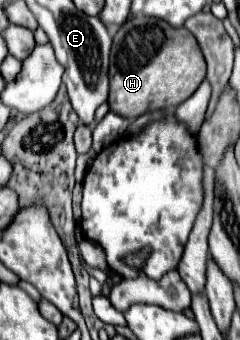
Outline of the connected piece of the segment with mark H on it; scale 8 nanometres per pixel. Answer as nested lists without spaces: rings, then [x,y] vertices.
[[[136,16],[114,34],[110,52],[110,110],[136,120],[154,110],[176,110],[206,78],[206,60],[190,30],[172,28],[160,18]]]

